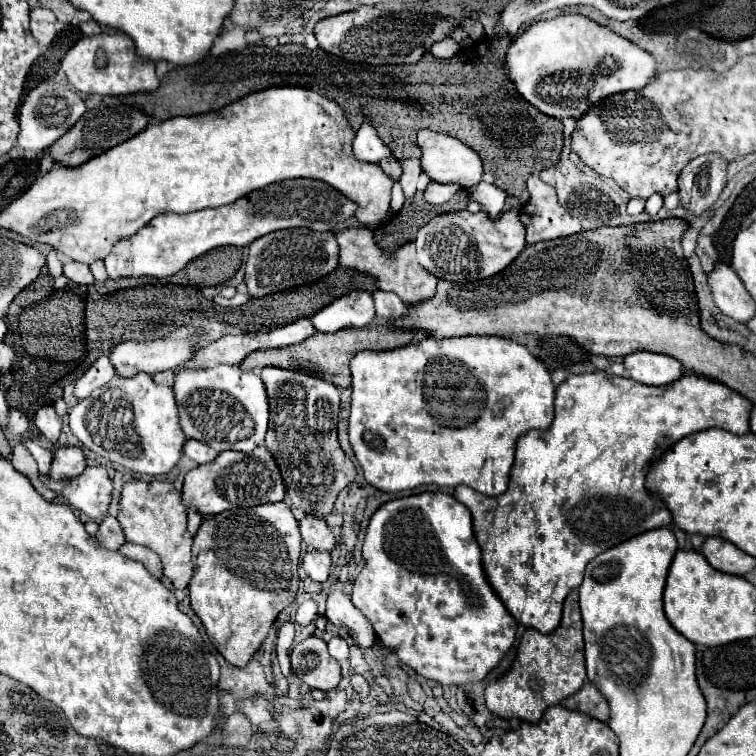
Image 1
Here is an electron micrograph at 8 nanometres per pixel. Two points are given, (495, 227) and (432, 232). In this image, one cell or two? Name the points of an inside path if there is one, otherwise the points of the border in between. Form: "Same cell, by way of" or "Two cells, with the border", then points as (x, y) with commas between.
Same cell, by way of (477, 225), (451, 219)

